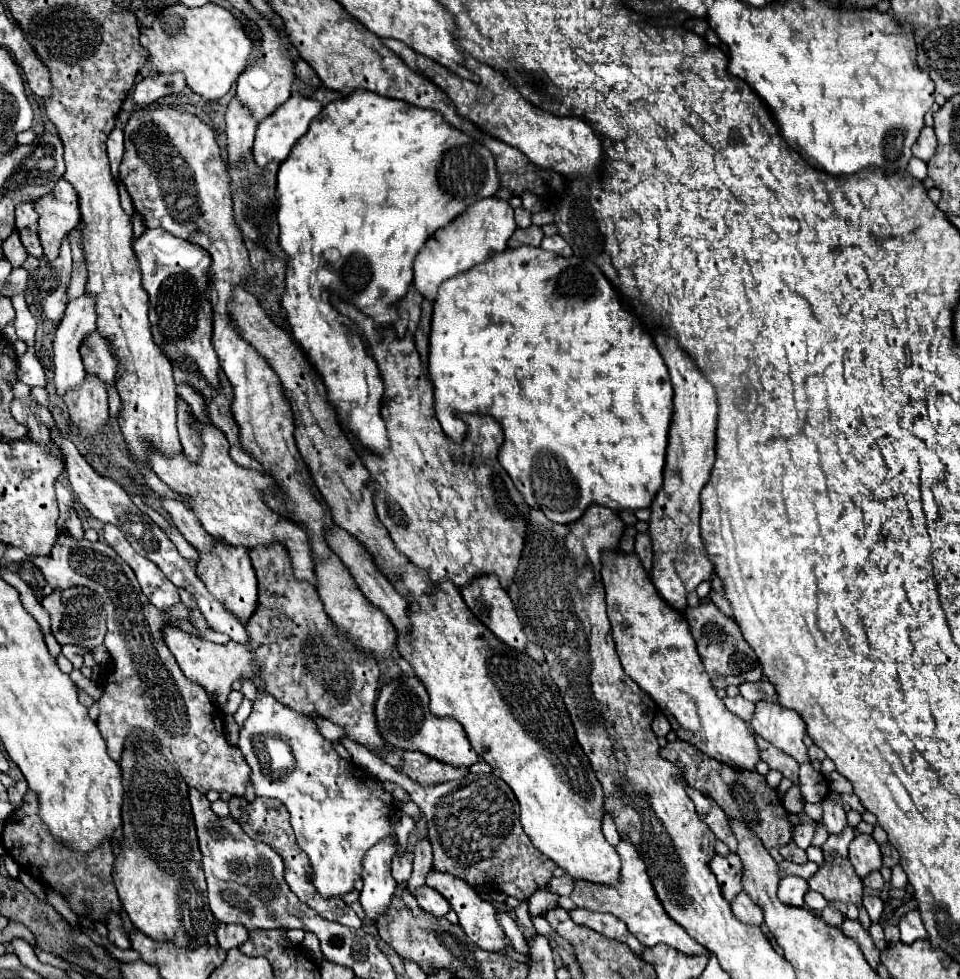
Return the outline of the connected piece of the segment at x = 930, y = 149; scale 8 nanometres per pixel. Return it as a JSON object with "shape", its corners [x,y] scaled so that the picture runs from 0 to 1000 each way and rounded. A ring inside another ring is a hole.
{"shape":[[[961,130],[955,146],[951,148],[951,158],[961,164],[968,164],[974,158],[974,152],[976,152],[976,142],[972,130]]]}

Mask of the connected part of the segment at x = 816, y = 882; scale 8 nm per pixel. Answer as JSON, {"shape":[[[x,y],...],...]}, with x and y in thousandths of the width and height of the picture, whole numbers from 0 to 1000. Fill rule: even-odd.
{"shape":[[[869,872],[867,876],[858,876],[858,885],[847,896],[841,899],[845,909],[855,912],[864,921],[865,926],[872,919],[878,922],[897,924],[899,902],[889,890],[889,884],[883,876]]]}

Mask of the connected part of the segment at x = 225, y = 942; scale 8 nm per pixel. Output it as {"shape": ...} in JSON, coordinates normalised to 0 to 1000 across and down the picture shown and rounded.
{"shape":[[[230,943],[224,953],[226,953],[228,967],[234,969],[234,971],[253,965],[259,959],[259,951],[255,947],[251,947],[251,945],[232,945]]]}

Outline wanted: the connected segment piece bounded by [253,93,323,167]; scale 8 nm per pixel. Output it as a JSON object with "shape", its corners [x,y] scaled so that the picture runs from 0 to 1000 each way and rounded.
{"shape":[[[305,95],[293,109],[289,109],[286,117],[278,117],[276,124],[272,124],[268,128],[268,138],[266,138],[266,148],[264,148],[264,158],[266,158],[266,166],[270,171],[278,171],[278,166],[282,164],[297,164],[303,150],[309,146],[309,142],[314,138],[318,138],[322,126],[326,124],[326,120],[330,120],[334,115],[334,105],[318,99],[314,95]]]}

